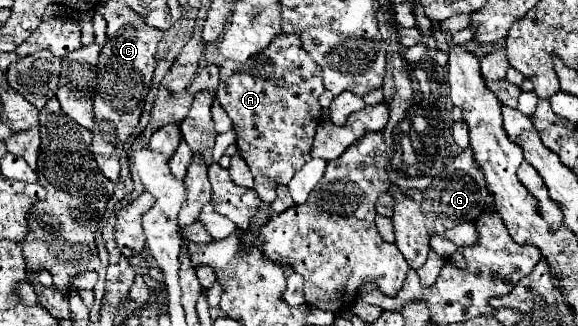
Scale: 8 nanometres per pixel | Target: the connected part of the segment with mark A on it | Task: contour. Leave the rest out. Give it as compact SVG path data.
M279 33L269 47L253 55L247 63L225 61L219 71L217 101L235 125L239 155L255 177L265 175L275 183L287 185L311 159L315 127L321 121L321 67L303 49L299 35Z

